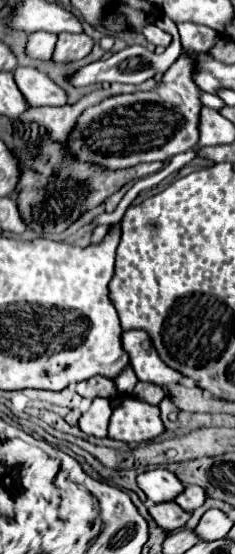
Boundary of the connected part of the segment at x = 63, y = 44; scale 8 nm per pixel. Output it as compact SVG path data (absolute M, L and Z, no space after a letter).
M63 32L59 34L55 52L53 52L53 60L55 62L75 62L85 58L91 52L91 38L87 34L69 34Z

